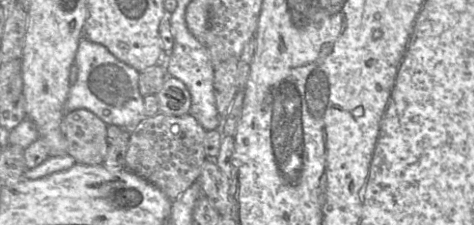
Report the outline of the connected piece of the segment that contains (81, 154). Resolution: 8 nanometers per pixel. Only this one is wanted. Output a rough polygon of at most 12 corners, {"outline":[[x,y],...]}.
{"outline":[[86,109],[60,128],[76,163],[103,163],[107,125]]}

